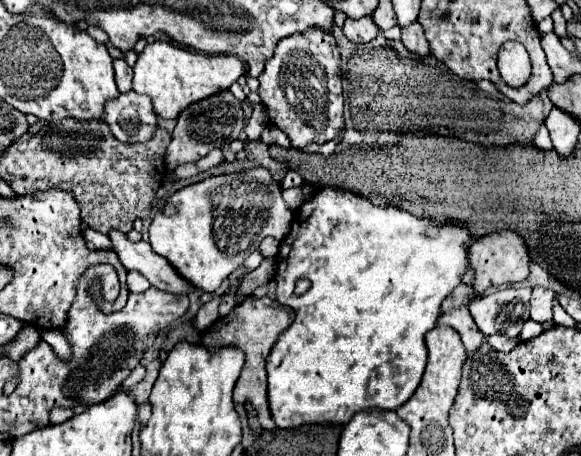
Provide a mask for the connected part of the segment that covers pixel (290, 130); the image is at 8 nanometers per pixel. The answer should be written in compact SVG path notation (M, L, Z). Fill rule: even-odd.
M310 28L280 40L276 54L266 62L258 80L258 94L268 112L268 122L282 130L294 148L304 148L312 142L326 144L344 128L340 52L332 34Z

